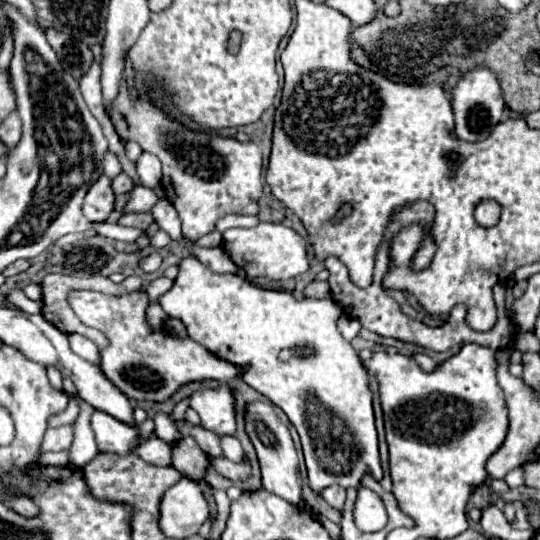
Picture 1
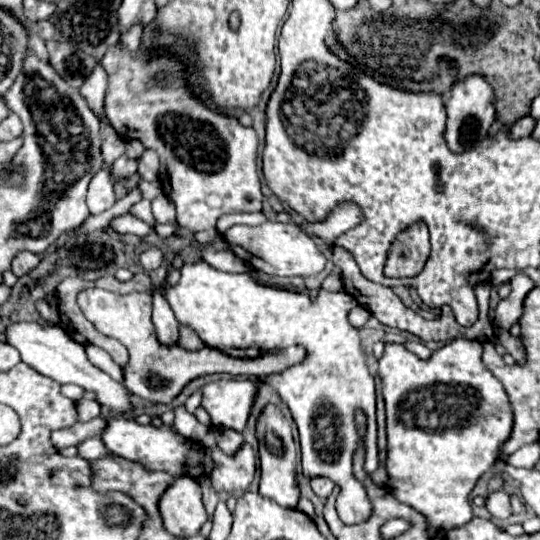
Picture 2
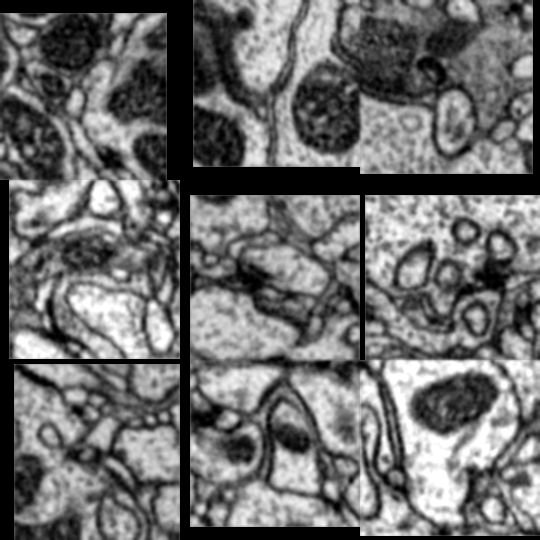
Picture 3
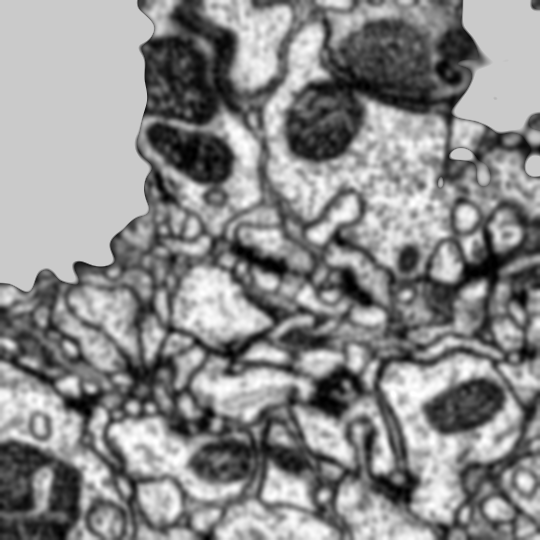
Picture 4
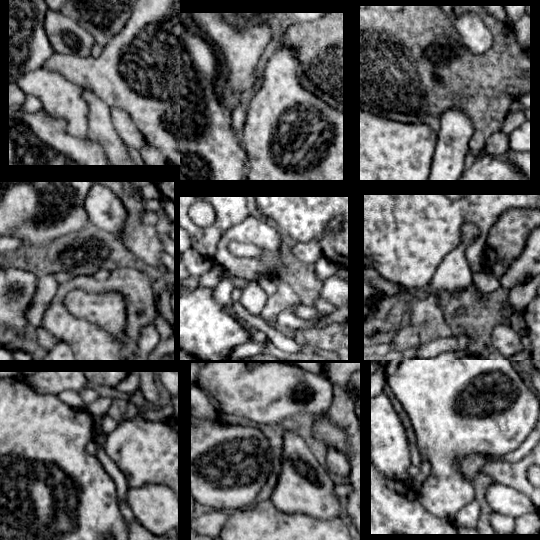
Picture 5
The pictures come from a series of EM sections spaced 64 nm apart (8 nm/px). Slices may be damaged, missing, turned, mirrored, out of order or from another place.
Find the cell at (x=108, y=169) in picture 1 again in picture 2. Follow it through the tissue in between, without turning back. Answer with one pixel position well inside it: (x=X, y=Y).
(x=113, y=148)

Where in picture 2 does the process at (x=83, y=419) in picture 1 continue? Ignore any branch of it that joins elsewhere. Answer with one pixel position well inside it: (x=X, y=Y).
(x=91, y=449)

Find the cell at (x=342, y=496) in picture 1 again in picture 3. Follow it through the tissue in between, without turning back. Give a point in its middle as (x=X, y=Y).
(x=346, y=467)

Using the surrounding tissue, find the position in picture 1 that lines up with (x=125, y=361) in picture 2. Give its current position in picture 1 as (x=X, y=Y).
(x=110, y=351)

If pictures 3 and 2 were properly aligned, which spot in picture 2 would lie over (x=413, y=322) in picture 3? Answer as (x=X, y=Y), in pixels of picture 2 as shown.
(x=406, y=307)

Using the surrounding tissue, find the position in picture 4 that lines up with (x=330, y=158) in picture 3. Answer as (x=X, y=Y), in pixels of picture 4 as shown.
(x=323, y=164)

